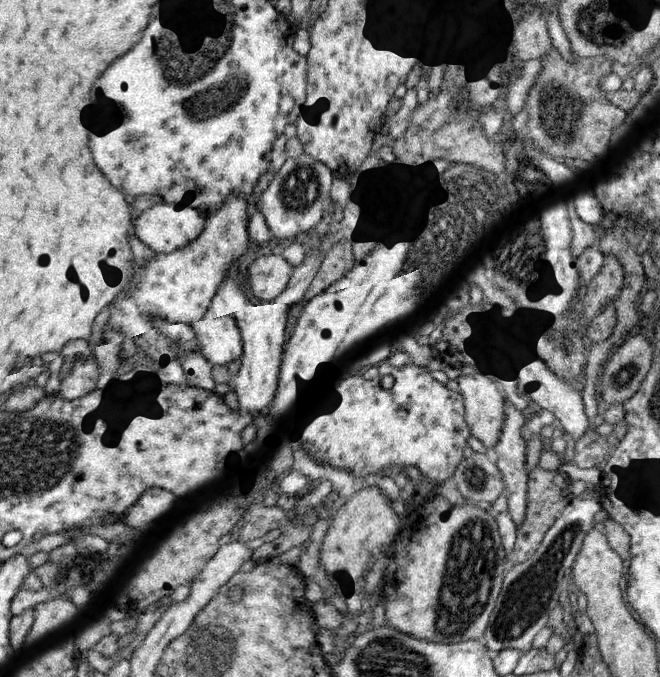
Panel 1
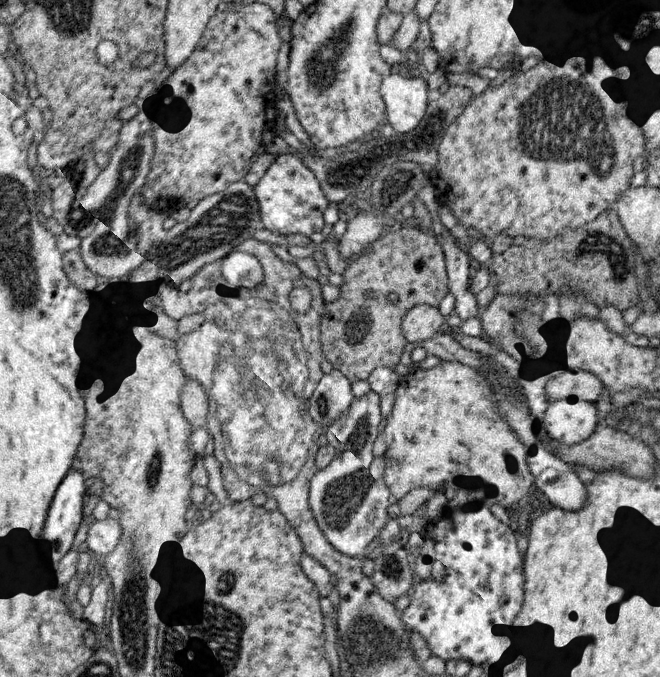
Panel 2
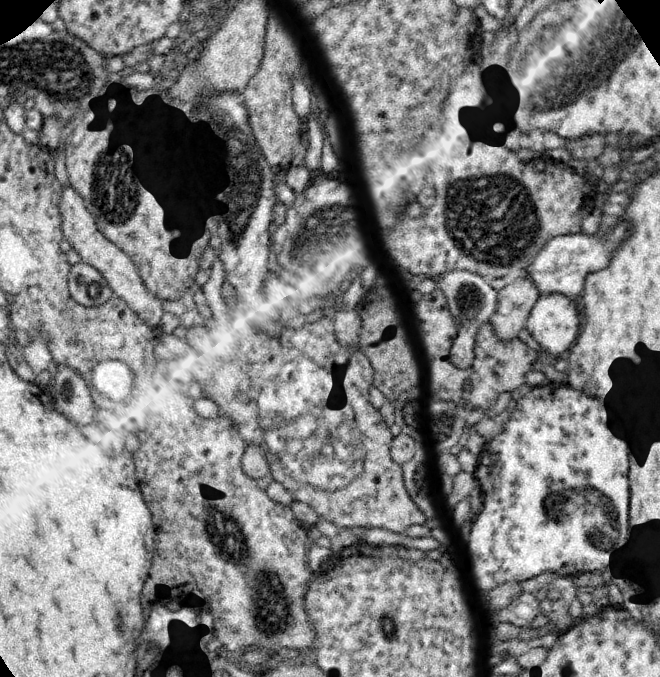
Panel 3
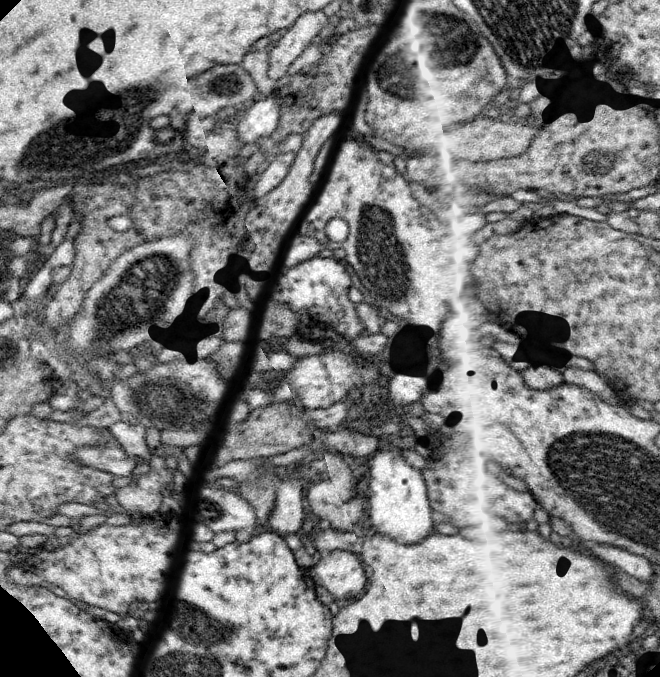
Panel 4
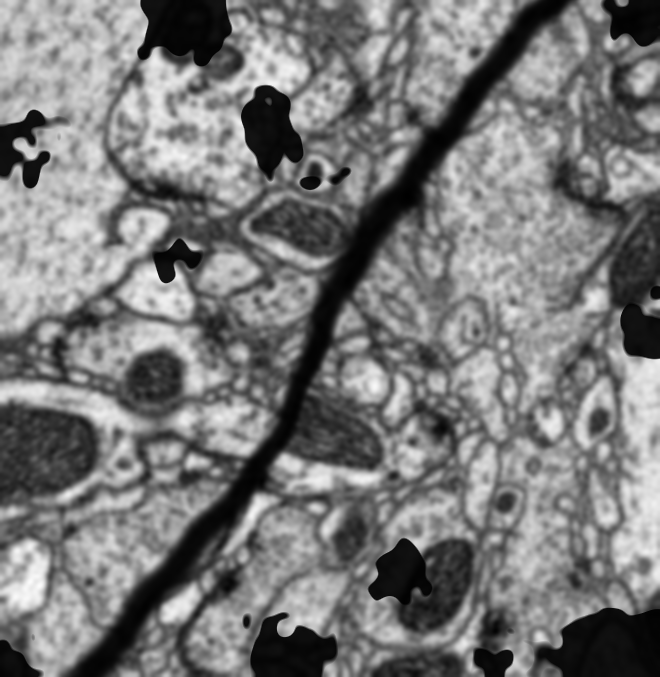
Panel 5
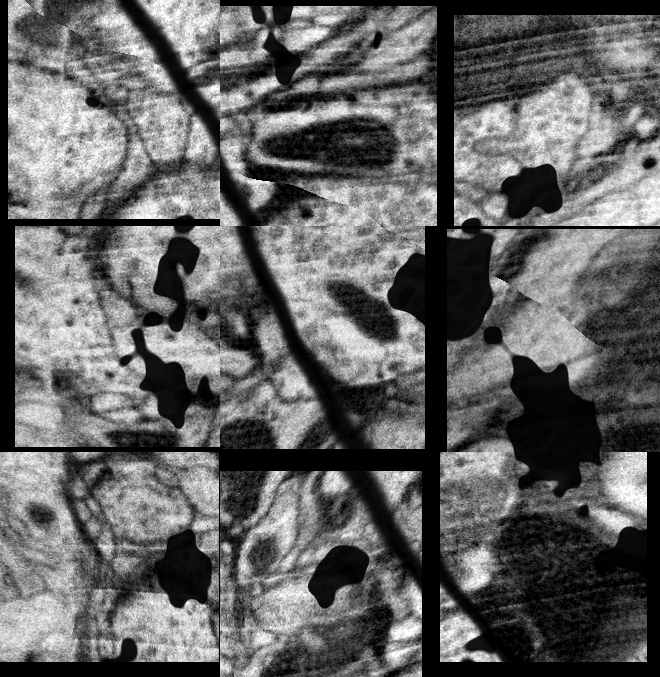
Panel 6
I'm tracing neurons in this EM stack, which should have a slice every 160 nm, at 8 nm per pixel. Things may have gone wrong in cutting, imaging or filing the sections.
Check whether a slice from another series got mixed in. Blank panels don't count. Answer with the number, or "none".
6

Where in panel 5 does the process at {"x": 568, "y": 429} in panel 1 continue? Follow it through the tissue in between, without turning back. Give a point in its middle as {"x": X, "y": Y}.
{"x": 606, "y": 515}

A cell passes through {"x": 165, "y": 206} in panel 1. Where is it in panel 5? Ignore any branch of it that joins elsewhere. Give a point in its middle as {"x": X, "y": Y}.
{"x": 141, "y": 227}

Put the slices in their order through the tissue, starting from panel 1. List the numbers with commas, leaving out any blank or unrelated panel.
1, 4, 5, 3, 2

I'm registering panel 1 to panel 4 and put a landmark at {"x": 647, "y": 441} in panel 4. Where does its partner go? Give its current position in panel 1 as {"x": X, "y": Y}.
{"x": 26, "y": 509}

